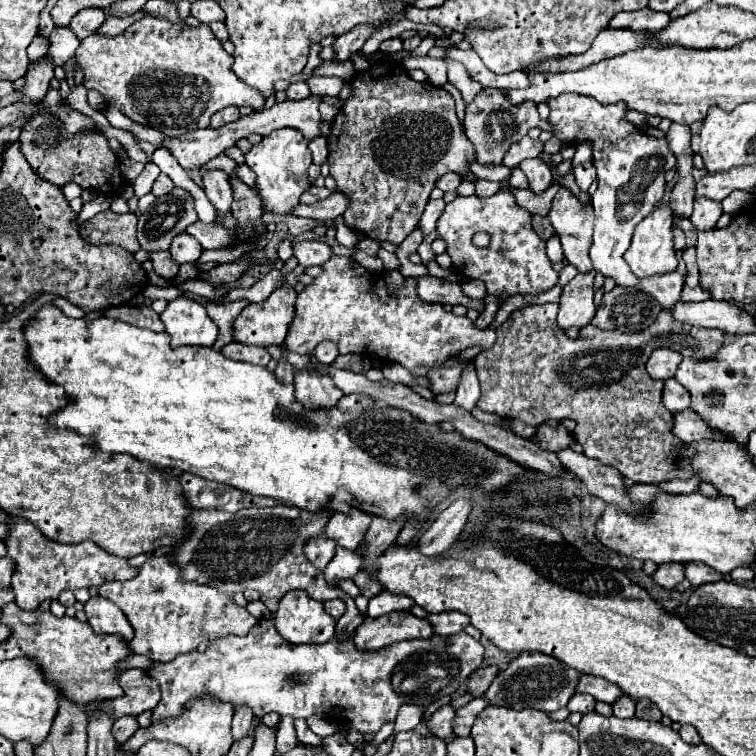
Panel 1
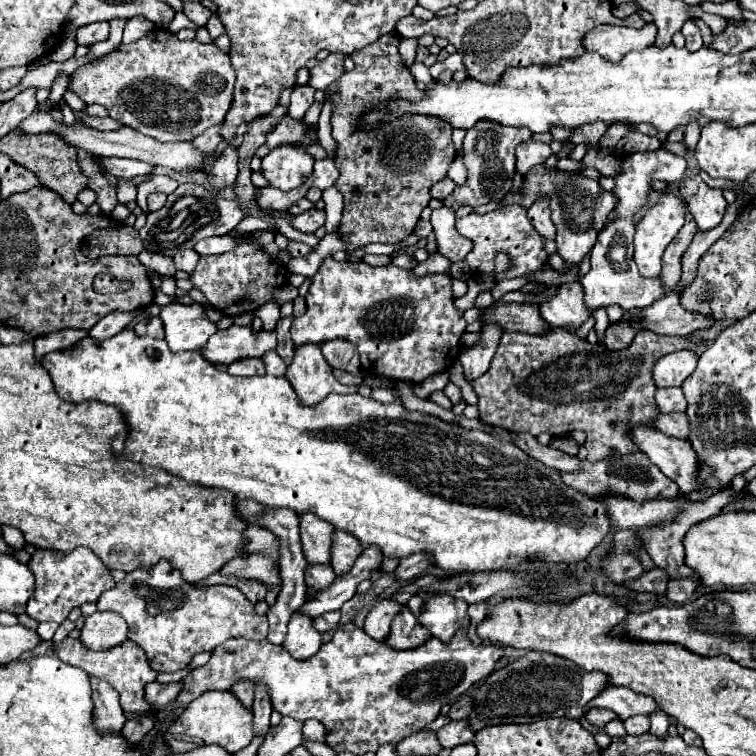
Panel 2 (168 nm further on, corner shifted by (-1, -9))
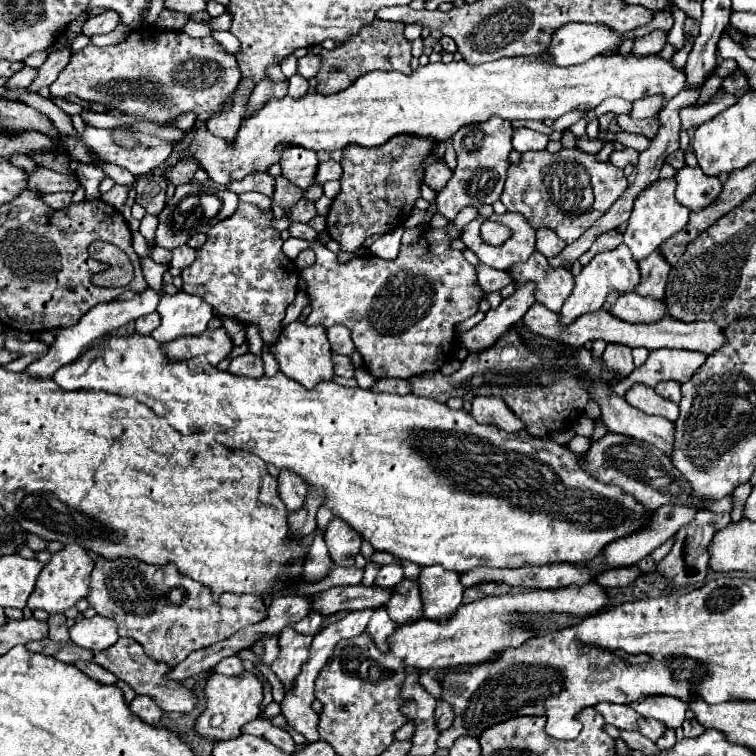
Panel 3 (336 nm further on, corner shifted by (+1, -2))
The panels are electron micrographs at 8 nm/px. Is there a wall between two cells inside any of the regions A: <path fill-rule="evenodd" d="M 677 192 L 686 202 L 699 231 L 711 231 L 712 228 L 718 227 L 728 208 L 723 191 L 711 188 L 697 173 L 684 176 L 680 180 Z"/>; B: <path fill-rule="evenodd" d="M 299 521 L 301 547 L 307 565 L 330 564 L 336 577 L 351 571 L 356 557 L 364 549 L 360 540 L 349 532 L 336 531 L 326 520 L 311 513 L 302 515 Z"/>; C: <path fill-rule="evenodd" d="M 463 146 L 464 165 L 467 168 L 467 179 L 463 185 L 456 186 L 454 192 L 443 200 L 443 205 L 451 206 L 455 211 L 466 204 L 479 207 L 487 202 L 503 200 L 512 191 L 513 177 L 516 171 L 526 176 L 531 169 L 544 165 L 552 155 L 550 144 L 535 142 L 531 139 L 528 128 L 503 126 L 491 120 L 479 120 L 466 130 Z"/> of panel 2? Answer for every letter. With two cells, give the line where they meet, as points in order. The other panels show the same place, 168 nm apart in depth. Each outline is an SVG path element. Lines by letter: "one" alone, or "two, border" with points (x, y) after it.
A: one
B: two, border (336, 531), (332, 535), (329, 553), (330, 563)
C: two, border (530, 139), (523, 141), (515, 149), (516, 170)

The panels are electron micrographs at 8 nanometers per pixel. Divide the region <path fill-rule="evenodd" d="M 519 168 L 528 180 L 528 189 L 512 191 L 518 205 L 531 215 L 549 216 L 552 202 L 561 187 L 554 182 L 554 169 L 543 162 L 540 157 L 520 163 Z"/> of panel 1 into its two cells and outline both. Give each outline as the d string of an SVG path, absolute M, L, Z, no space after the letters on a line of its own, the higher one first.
M540 157L523 161L519 168L526 175L532 193L544 193L555 183L554 169L543 162Z
M554 183L544 193L532 193L529 187L528 189L515 189L512 193L518 205L526 209L531 215L549 216L553 199L560 189L561 187Z

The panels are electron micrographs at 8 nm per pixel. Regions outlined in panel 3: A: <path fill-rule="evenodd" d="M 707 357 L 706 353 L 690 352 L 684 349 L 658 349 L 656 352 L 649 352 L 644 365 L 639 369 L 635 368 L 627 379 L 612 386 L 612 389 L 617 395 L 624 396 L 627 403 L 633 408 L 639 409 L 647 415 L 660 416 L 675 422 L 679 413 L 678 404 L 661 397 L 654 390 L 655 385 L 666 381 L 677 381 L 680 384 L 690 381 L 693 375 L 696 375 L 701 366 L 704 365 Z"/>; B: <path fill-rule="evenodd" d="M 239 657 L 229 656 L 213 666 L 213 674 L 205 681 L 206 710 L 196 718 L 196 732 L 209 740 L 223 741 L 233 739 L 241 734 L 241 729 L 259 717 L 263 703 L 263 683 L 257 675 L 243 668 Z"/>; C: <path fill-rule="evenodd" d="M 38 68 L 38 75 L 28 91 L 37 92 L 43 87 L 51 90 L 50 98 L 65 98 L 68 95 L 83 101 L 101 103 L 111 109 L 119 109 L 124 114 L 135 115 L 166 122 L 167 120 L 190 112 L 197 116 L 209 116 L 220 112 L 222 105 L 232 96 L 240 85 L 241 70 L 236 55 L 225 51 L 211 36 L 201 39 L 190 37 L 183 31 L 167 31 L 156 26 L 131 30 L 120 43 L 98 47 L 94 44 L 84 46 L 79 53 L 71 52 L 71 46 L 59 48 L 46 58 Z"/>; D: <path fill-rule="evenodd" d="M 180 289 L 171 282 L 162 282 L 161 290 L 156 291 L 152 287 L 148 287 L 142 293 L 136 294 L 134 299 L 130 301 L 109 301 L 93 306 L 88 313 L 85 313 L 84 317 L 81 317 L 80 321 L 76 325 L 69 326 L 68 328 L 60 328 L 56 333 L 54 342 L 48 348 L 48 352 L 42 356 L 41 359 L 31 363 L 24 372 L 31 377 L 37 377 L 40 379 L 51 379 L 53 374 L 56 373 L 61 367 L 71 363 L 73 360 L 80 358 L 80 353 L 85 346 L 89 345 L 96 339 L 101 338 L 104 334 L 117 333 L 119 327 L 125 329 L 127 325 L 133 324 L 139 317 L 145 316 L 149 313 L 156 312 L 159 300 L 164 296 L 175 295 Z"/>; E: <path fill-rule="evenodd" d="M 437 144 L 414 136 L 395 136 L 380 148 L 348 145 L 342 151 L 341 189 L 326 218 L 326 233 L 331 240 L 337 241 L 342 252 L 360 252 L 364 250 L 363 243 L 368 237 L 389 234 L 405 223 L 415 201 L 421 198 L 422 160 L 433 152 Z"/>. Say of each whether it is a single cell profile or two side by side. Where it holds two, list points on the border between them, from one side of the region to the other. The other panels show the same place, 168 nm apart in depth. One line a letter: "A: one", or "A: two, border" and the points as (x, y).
A: two, border (654, 387), (636, 382), (624, 395)
B: two, border (245, 671), (233, 675), (214, 673)
C: two, border (72, 54), (68, 63), (49, 86)
D: one
E: one

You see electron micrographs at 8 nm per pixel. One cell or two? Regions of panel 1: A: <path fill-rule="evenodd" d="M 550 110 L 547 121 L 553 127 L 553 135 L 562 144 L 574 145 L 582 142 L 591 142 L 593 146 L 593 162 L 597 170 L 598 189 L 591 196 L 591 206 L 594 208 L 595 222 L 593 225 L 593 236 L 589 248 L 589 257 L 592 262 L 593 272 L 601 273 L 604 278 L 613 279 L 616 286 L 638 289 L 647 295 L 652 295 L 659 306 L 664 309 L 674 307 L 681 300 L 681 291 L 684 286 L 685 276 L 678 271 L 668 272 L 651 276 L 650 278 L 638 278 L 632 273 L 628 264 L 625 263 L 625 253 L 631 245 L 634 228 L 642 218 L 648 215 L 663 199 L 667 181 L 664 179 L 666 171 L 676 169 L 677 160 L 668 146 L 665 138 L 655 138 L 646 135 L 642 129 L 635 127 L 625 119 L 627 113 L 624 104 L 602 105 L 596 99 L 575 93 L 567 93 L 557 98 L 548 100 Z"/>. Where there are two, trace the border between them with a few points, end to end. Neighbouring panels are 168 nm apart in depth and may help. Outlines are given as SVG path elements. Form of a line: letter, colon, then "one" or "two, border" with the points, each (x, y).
A: one

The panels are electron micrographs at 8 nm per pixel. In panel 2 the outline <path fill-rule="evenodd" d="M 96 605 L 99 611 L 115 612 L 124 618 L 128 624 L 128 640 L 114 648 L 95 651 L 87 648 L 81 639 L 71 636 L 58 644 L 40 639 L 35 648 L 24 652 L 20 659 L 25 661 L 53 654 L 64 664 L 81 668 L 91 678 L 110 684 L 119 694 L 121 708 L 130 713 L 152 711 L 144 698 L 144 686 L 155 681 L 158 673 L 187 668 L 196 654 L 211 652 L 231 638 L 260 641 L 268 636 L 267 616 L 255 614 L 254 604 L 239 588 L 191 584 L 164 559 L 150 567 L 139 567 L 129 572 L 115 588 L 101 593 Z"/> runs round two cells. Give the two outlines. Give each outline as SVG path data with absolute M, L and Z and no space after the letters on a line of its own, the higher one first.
M164 559L150 567L139 567L129 572L115 588L101 593L96 605L99 611L115 612L124 618L128 624L128 639L147 653L151 668L158 673L177 672L187 668L196 654L211 652L231 638L260 641L268 636L267 616L255 614L254 604L247 600L239 588L228 585L199 587L191 584Z
M67 636L65 640L55 644L55 642L42 640L37 643L35 648L31 651L24 652L20 656L21 661L30 660L30 658L37 656L44 656L45 654L57 656L64 664L81 668L90 675L91 678L103 680L114 688L119 694L119 701L121 708L125 712L130 713L145 713L152 711L151 706L145 701L144 686L156 680L158 672L155 672L150 666L147 653L139 648L137 644L132 643L131 640L125 640L122 644L108 648L105 651L90 650L81 642L81 639Z

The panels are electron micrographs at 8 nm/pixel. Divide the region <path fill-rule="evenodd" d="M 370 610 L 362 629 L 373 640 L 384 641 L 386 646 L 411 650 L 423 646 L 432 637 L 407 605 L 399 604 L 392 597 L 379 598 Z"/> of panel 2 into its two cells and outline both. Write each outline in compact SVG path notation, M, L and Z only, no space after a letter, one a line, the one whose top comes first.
M379 598L373 602L367 614L363 631L373 640L385 641L394 618L399 615L404 605L391 598Z
M404 605L399 615L394 618L384 643L393 649L411 650L423 646L431 637L427 628L424 628L407 605Z

